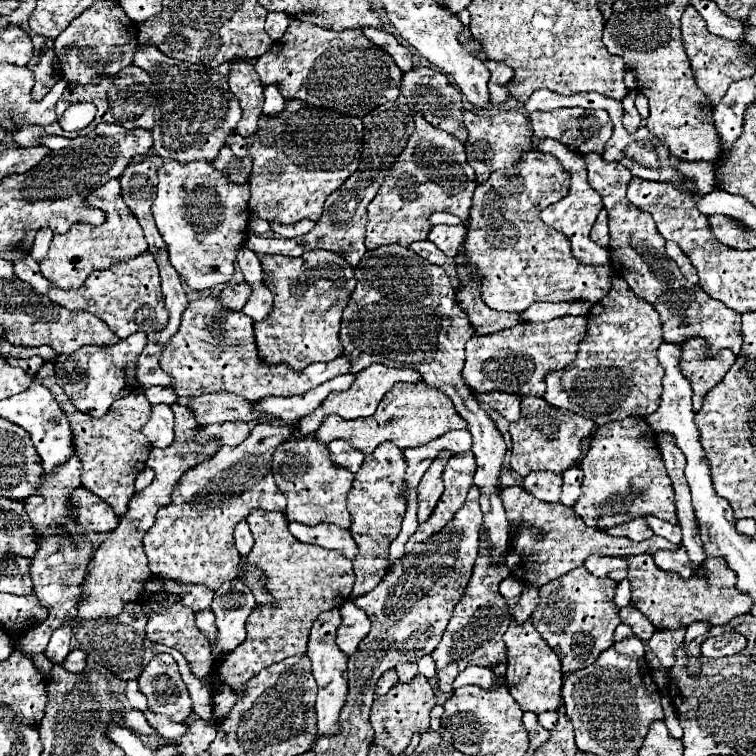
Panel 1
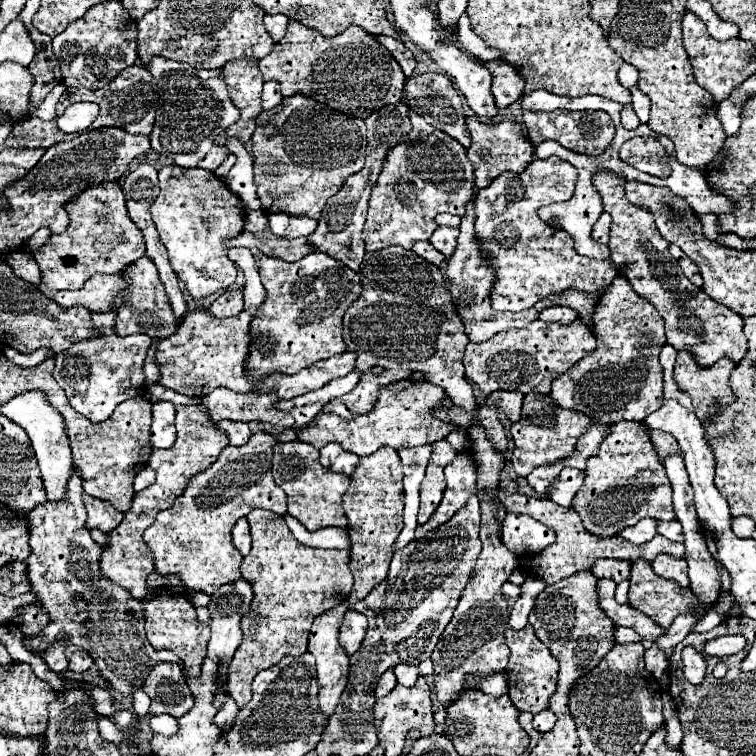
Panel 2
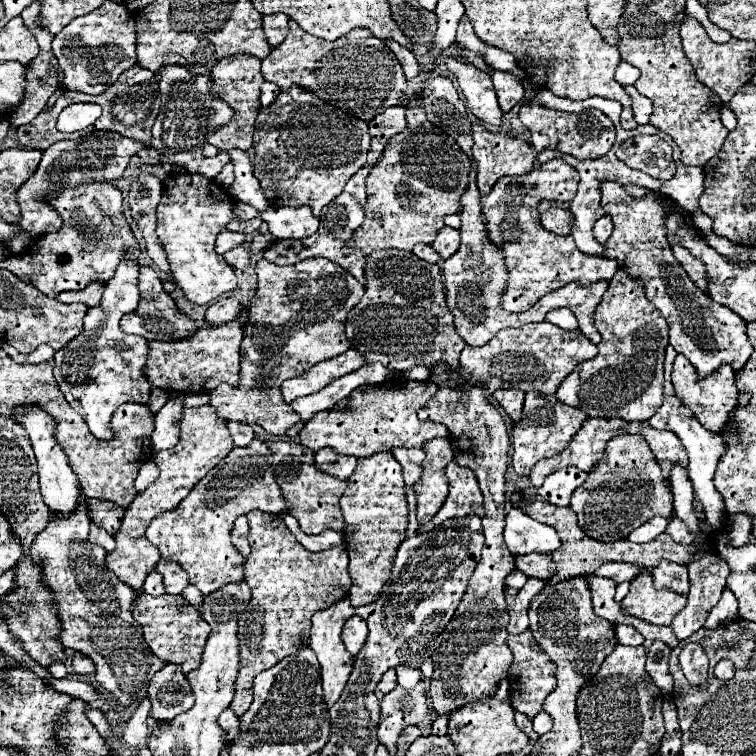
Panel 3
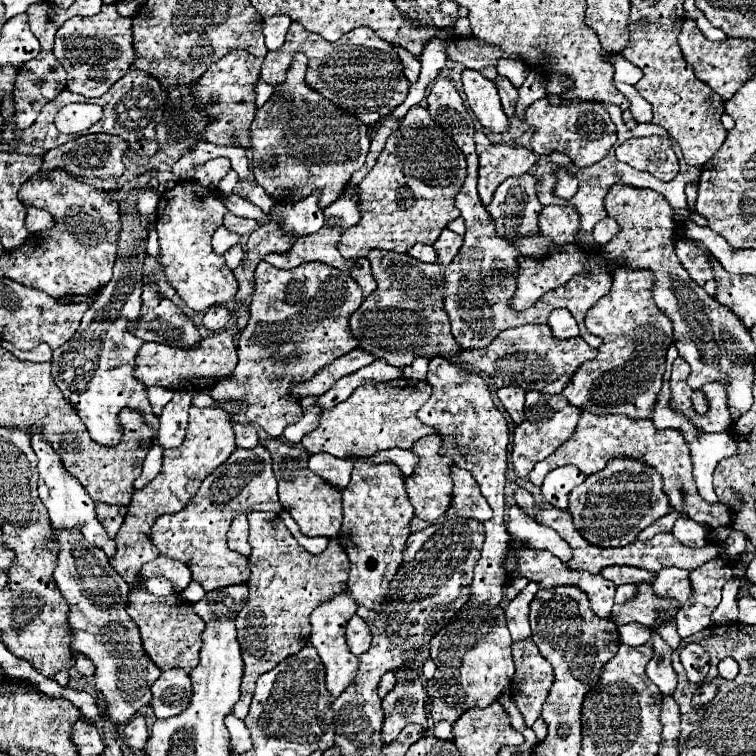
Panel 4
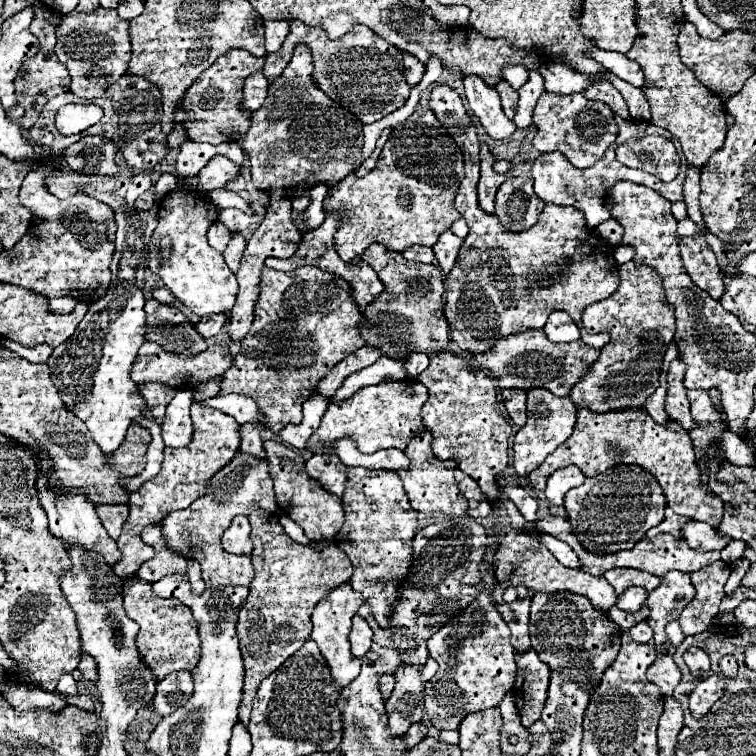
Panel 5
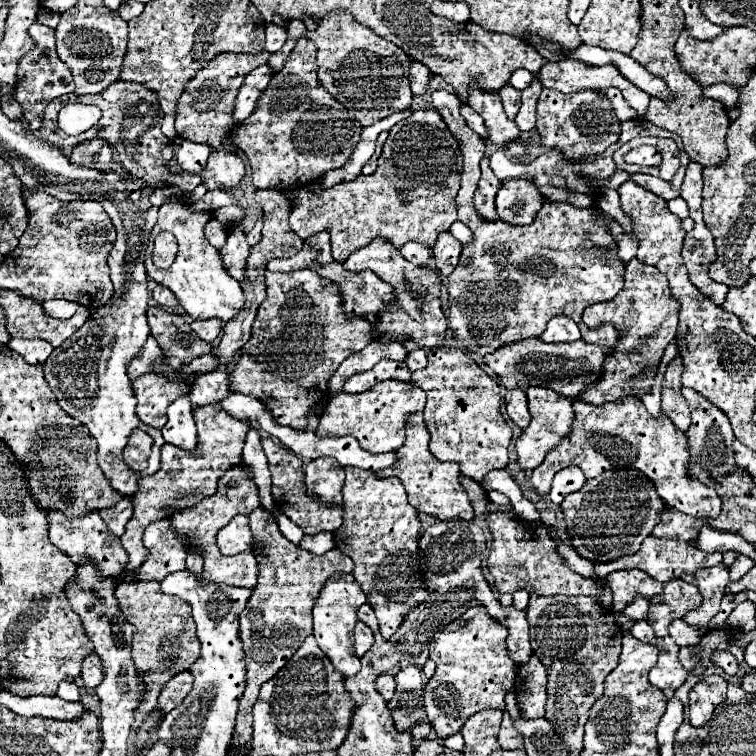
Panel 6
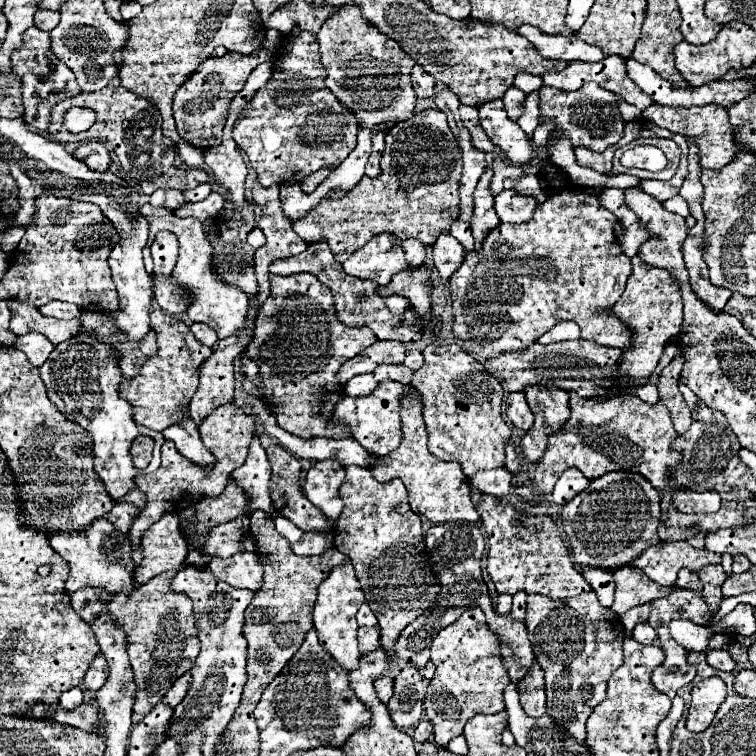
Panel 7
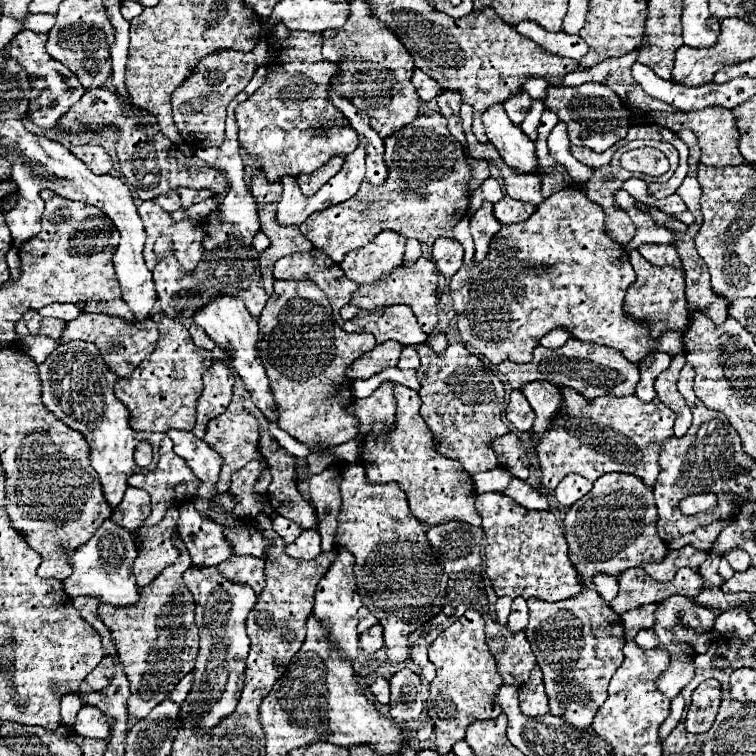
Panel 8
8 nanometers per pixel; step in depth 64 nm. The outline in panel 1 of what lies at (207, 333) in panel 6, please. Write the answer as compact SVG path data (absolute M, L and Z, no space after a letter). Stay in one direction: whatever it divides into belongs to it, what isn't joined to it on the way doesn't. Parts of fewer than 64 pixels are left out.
M240 282L240 284L228 284L222 292L220 292L220 304L222 308L226 310L232 310L232 312L238 312L244 308L246 300L250 296L250 286Z

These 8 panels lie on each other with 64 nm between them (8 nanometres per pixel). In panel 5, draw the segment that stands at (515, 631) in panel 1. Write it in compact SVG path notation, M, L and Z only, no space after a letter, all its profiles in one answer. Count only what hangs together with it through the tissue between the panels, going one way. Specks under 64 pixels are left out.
M528 650L526 654L516 654L516 664L518 672L512 694L522 724L528 728L532 722L540 718L540 712L546 704L550 668L536 656L534 650Z

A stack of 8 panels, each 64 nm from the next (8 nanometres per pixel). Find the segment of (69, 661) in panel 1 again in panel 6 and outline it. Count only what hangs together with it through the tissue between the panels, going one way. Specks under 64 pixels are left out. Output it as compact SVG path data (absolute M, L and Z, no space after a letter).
M90 654L82 666L82 680L86 688L96 688L104 680L104 668L96 654Z

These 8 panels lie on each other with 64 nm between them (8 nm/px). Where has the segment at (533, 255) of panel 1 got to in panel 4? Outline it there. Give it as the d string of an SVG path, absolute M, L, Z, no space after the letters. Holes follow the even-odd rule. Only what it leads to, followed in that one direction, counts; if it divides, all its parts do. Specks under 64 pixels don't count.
M558 170L556 176L558 176L556 194L558 194L560 198L570 200L570 198L576 194L576 190L578 190L578 180L576 180L572 174L568 174L566 170ZM524 174L518 178L508 178L496 188L496 194L494 194L494 198L486 210L494 218L498 236L502 236L506 240L520 240L524 236L536 236L538 234L538 214L544 206L538 202L534 186L536 186L536 176ZM574 244L562 246L560 252L550 252L542 260L520 260L518 290L512 298L512 308L530 308L544 292L562 286L574 274L586 272L586 254Z

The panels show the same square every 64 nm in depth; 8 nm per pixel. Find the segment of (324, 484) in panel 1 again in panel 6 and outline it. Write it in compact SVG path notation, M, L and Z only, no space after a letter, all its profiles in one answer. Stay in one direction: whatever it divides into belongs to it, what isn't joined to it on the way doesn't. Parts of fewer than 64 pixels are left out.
M272 438L262 440L262 448L268 456L270 472L272 472L272 496L282 514L286 514L296 526L304 530L304 534L318 534L318 532L336 532L342 524L342 508L340 506L324 506L322 502L310 498L306 494L304 484L304 472L302 472L302 460L288 448L276 444Z

